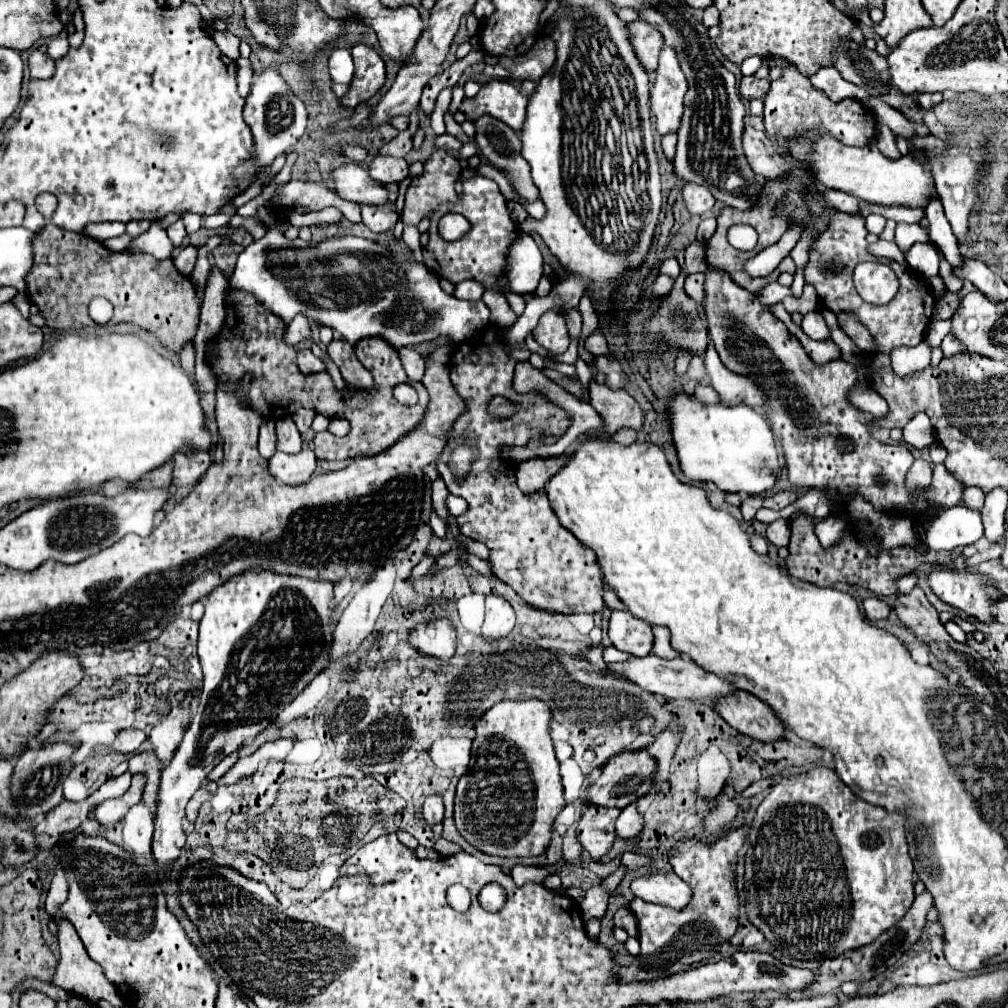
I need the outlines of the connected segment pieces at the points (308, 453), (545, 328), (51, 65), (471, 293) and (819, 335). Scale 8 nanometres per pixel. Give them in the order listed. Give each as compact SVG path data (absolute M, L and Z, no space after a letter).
M310 448L302 449L295 456L279 452L269 460L269 474L283 484L303 484L315 472L315 462L315 452Z
M559 310L545 312L533 330L533 338L539 346L547 348L551 354L563 354L569 346L569 332L565 326L565 316Z
M33 50L33 52L29 54L27 64L29 64L29 74L31 74L31 78L49 78L49 76L53 76L53 72L55 72L55 62L53 62L53 58L49 58L47 54L43 54L43 52L39 52L39 50Z
M463 280L455 286L455 296L459 296L461 300L479 300L485 292L485 286L477 280Z
M819 310L815 312L809 312L803 316L803 324L801 328L807 332L807 336L811 336L813 340L823 340L823 338L829 338L829 328L825 324L825 318Z

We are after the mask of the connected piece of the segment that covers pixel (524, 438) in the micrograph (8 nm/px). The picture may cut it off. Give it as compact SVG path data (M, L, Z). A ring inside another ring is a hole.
M485 328L485 330L477 332L475 336L471 336L469 340L461 342L455 348L455 352L451 354L451 360L449 360L451 380L453 380L457 392L467 400L467 414L463 414L457 420L457 424L451 428L445 454L437 462L437 470L439 470L441 478L445 480L449 492L467 500L469 510L463 516L457 518L459 528L461 528L463 536L475 538L491 550L489 564L491 564L493 574L499 580L509 584L527 604L531 604L535 608L561 612L561 614L591 614L591 616L603 614L605 606L601 602L601 570L599 570L599 564L595 560L595 552L591 552L587 546L583 546L567 528L563 528L559 524L557 516L553 514L553 510L549 506L547 496L541 496L541 494L525 496L525 494L521 494L521 490L515 484L515 466L507 464L499 454L499 448L503 444L523 446L529 440L533 440L539 432L543 432L547 436L551 436L551 434L561 436L569 426L567 414L559 406L549 402L547 398L535 396L535 400L531 400L531 394L517 394L511 388L515 364L521 362L521 360L527 360L527 358L529 358L529 350L525 346L523 348L507 348L507 344L503 344L499 338L495 338L493 328ZM495 394L511 398L511 402L519 404L519 412L515 412L515 416L511 416L507 420L499 420L499 418L489 416L487 414L487 402ZM467 434L469 434L469 448L471 448L471 454L475 456L475 460L471 462L471 468L469 468L469 488L461 488L459 478L449 468L449 460L451 460L453 450L463 444Z

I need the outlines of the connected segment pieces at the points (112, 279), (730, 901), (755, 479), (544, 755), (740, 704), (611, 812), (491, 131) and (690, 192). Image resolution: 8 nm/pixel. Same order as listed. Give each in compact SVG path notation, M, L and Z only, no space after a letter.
M47 224L41 232L35 236L35 264L31 272L27 274L27 292L31 300L39 306L41 314L47 320L47 326L53 330L79 330L83 326L91 326L93 320L87 314L87 306L95 296L107 298L115 314L111 318L111 324L117 322L131 322L141 328L147 328L159 336L159 340L171 348L171 350L181 350L181 346L187 340L195 338L197 322L199 322L199 304L201 300L195 294L195 284L185 282L185 276L173 274L171 278L163 278L155 272L157 260L149 254L127 254L127 252L109 252L101 242L85 236L85 234L75 234L57 228L55 224Z
M741 828L737 832L721 836L715 844L683 840L671 848L669 862L673 870L679 874L679 878L683 878L693 888L695 900L683 910L671 910L667 906L647 904L641 898L631 900L629 908L633 910L639 924L637 938L641 942L641 952L639 956L635 956L631 966L617 968L615 980L619 980L619 984L653 982L659 978L673 976L683 966L703 962L715 956L719 944L727 942L735 934L739 920L735 864L737 864L737 850L743 846L745 834L747 828Z
M679 390L669 402L671 432L679 454L679 462L687 478L711 480L723 492L763 494L773 488L779 474L779 458L775 438L763 414L753 408L739 406L699 406L693 396Z
M539 698L501 700L491 706L475 722L475 740L471 748L471 762L465 776L457 784L455 796L455 824L461 836L491 856L537 856L545 854L551 840L551 826L555 816L565 806L563 784L559 776L559 762L551 740L551 708Z
M741 692L739 696L731 696L731 700L713 706L727 724L755 740L775 742L785 738L787 728L783 726L783 720L769 708L769 704L749 692Z
M591 806L583 812L577 826L577 838L593 860L599 860L611 848L615 840L615 818L619 812L619 808L605 806Z
M483 114L479 116L477 120L473 120L473 126L475 126L475 144L479 148L479 154L481 158L485 158L489 164L493 164L495 168L503 170L505 176L511 180L515 192L527 200L527 202L535 202L539 200L539 190L537 186L533 184L531 180L531 174L529 174L529 164L527 160L523 158L521 154L521 138L503 122L499 122L497 118L489 116L489 114Z
M695 182L685 184L685 188L683 188L683 198L685 198L687 210L689 210L691 214L697 214L697 216L709 212L709 210L713 208L713 204L715 204L715 198L711 196L709 188L703 186L703 184L695 184Z

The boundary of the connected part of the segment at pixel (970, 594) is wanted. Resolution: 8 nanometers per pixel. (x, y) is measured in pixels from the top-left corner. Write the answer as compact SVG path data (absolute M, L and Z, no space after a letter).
M959 548L957 550L951 550L947 554L947 560L945 562L937 562L935 568L925 574L925 578L929 582L929 588L945 604L949 604L949 606L953 606L957 610L963 610L965 614L977 618L983 624L993 624L995 622L995 616L991 614L991 608L995 606L995 602L1003 600L1001 590L995 584L991 584L989 580L985 580L985 576L981 572L971 570L967 564L957 566L957 556L961 556L961 550Z

